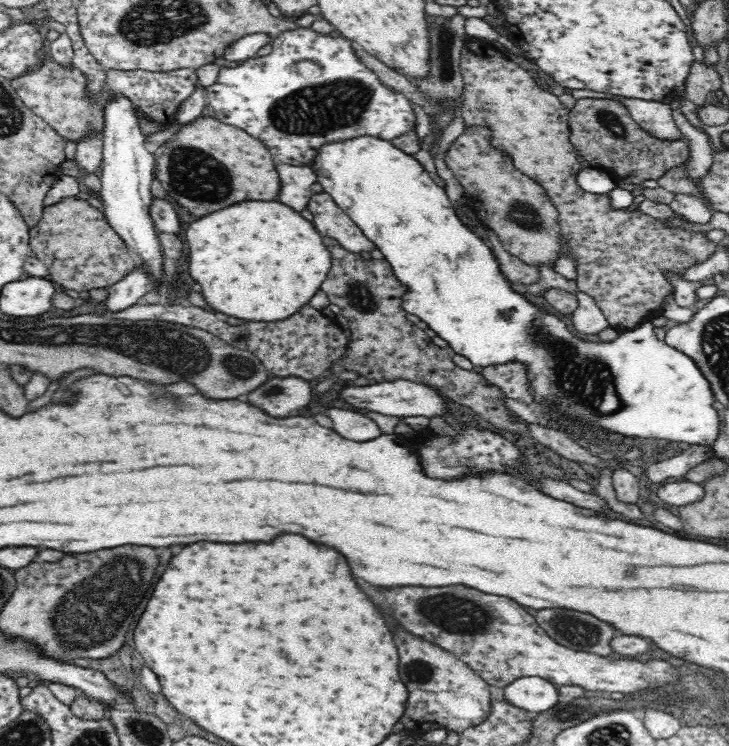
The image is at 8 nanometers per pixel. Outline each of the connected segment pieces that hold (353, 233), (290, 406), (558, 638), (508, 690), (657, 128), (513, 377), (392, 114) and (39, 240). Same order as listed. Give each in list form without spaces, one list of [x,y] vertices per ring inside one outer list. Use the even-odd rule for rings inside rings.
[[[314,194],[310,198],[308,210],[316,218],[314,226],[322,238],[334,238],[350,254],[376,250],[376,244],[368,240],[364,230],[360,230],[360,226],[336,206],[330,194]]]
[[[272,378],[248,394],[248,402],[264,408],[270,416],[292,416],[292,412],[304,408],[310,402],[310,382],[302,378]]]
[[[538,610],[538,624],[546,630],[546,634],[564,648],[576,652],[598,654],[602,658],[612,658],[614,652],[610,642],[616,636],[616,630],[590,614],[580,614],[572,610]]]
[[[520,678],[504,688],[504,698],[526,712],[546,712],[560,702],[558,686],[542,678]]]
[[[618,98],[616,102],[624,104],[630,116],[642,126],[642,130],[656,136],[656,140],[680,140],[686,142],[682,132],[674,122],[674,112],[668,102],[650,102],[650,100],[634,100],[634,98]]]
[[[490,364],[480,368],[484,380],[488,386],[498,386],[508,398],[520,400],[522,404],[526,402],[532,404],[532,394],[530,394],[530,382],[526,378],[526,370],[522,364]]]
[[[312,28],[286,30],[274,38],[272,52],[268,56],[242,60],[236,68],[220,68],[216,82],[206,90],[208,102],[216,112],[216,120],[246,130],[252,138],[268,146],[276,162],[292,166],[310,166],[312,158],[320,152],[320,146],[328,142],[334,144],[358,136],[376,136],[378,140],[394,142],[400,134],[416,128],[416,114],[410,100],[382,84],[378,76],[358,60],[350,40],[318,34]]]
[[[64,198],[58,206],[46,208],[44,218],[30,230],[32,256],[48,266],[48,278],[60,288],[92,290],[110,288],[124,280],[138,266],[138,256],[126,248],[122,238],[108,226],[104,212],[80,198]]]

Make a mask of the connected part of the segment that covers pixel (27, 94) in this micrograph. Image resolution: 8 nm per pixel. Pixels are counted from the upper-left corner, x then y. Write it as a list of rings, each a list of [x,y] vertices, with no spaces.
[[[46,60],[46,64],[42,64],[42,68],[38,68],[36,72],[14,78],[12,86],[16,88],[22,102],[36,116],[46,120],[62,138],[74,140],[76,144],[80,140],[96,134],[96,132],[92,132],[92,128],[96,128],[98,132],[104,134],[106,106],[116,100],[116,94],[110,88],[102,88],[98,94],[92,96],[92,92],[88,90],[88,76],[74,64],[70,64],[70,68],[66,68],[64,64],[60,64],[56,60]]]

